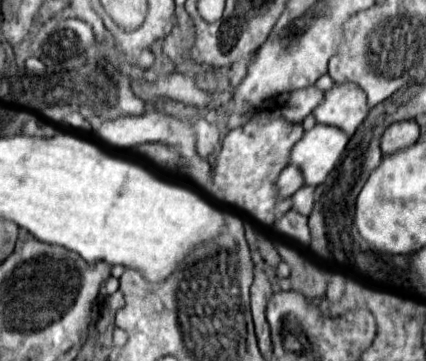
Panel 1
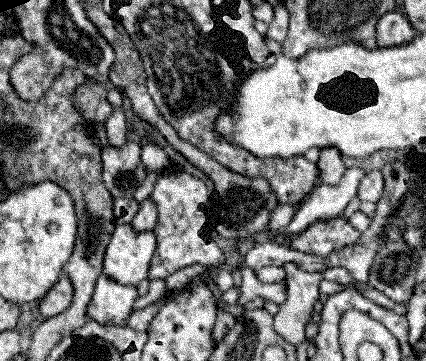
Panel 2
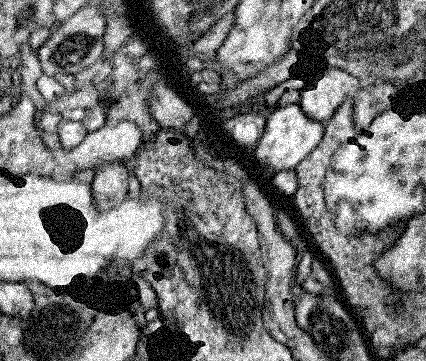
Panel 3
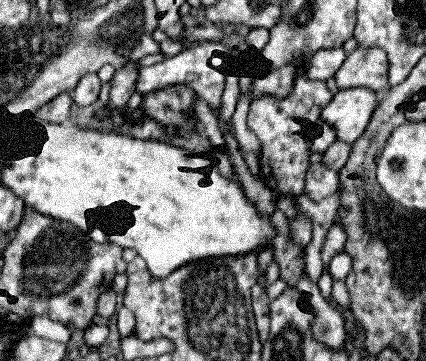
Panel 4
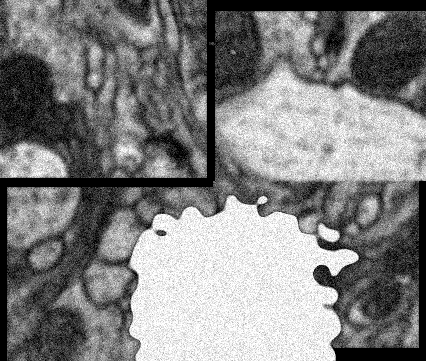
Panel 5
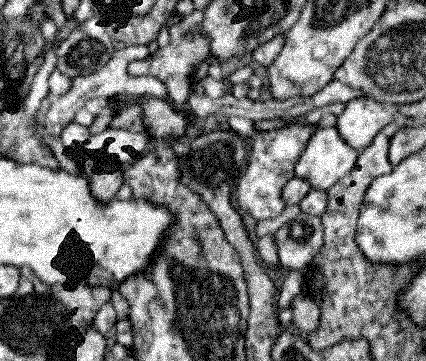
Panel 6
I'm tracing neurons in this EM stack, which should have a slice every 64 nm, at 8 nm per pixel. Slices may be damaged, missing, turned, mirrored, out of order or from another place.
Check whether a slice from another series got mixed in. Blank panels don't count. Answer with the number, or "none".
none

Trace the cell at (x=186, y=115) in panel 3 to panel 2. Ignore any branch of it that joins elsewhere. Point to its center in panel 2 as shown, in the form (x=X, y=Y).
(x=323, y=238)

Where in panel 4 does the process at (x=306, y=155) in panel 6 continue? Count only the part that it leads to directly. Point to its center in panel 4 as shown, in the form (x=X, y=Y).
(x=349, y=111)

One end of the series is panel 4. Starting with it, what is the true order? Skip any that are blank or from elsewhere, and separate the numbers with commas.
4, 5, 1, 2, 6, 3

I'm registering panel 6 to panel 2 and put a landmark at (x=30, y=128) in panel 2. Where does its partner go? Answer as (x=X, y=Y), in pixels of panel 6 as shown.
(x=376, y=310)

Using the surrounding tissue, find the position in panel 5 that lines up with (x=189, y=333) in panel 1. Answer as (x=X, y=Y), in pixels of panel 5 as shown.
(x=244, y=18)

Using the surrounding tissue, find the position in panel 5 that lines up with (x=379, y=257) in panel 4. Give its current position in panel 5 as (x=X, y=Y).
(x=58, y=89)

